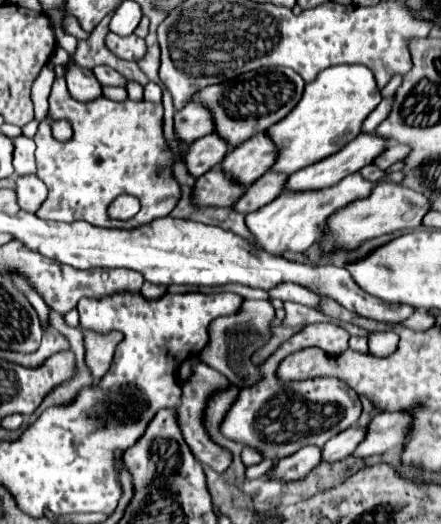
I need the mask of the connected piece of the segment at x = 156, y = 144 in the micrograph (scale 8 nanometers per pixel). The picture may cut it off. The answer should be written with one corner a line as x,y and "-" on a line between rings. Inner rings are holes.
60,77
54,81
52,93
50,93
50,111
46,121
40,123
38,133
34,135
36,141
36,175
46,183
48,197
42,203
42,207
36,211
40,219
46,221
86,221
96,227
116,227
116,229
134,229
140,225
146,225
158,217
168,217
170,211
180,201
180,185
172,175
172,151
166,143
163,129
164,108
162,103
142,101
110,101
106,97
96,97
94,101
76,101
68,89
66,81
-
66,119
72,125
72,139
70,141
58,141
52,137
50,125
54,121
-
122,195
134,195
138,197
142,209
140,213
130,221
118,221
108,217
110,203

